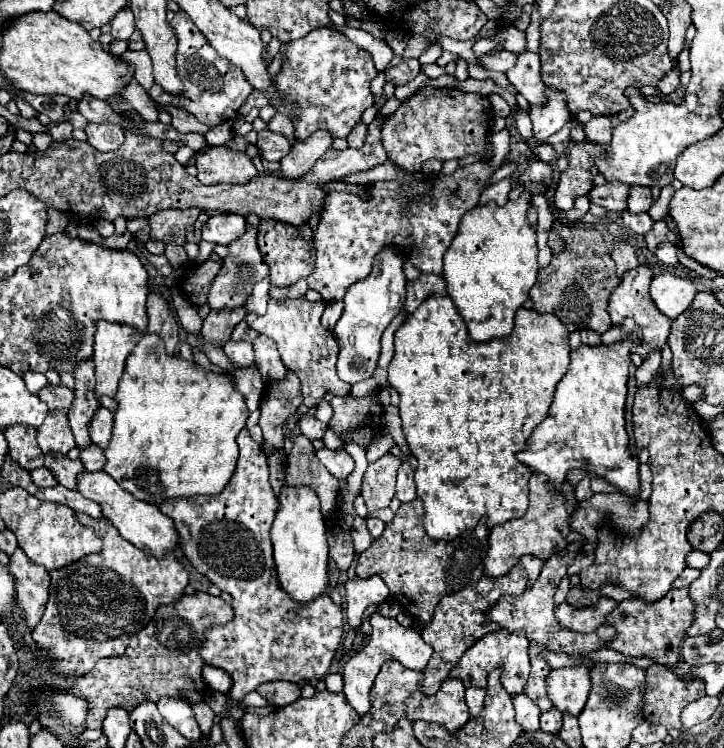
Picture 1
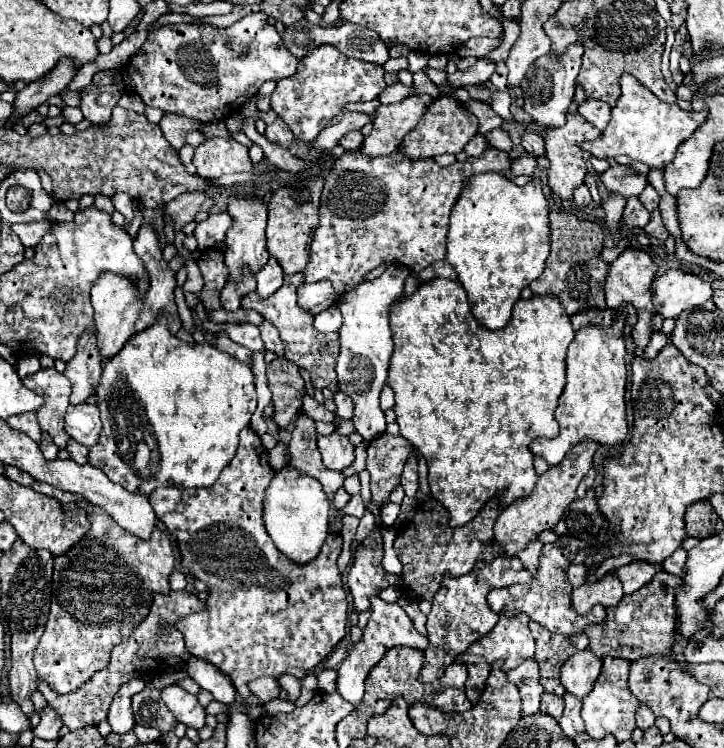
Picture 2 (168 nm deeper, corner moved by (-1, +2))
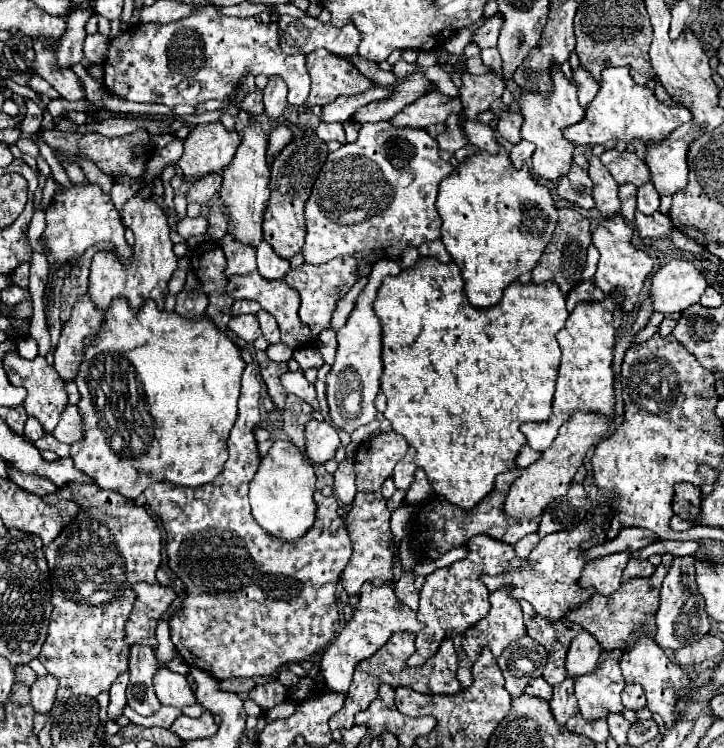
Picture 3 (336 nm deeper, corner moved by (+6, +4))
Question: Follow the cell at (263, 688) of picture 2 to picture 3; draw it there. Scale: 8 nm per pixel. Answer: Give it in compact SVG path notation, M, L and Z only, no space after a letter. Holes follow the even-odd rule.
M230 678L230 680L226 680L226 682L218 682L218 686L220 686L220 690L224 690L224 692L236 692L236 694L246 696L256 684L254 684L250 678Z

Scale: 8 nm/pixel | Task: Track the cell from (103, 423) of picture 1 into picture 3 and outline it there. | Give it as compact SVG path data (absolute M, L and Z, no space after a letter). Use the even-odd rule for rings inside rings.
M68 404L66 406L66 410L62 412L60 422L54 428L52 436L58 442L64 442L64 444L72 444L78 438L82 438L82 418L78 414L78 406L74 406L74 404Z

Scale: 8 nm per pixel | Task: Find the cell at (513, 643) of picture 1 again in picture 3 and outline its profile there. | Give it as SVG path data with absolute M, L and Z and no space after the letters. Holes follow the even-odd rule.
M498 588L496 592L490 594L490 612L480 620L476 622L474 626L470 626L470 630L466 630L464 634L452 634L452 640L454 640L454 646L456 646L456 654L458 654L458 680L462 684L462 688L468 688L470 682L472 682L472 662L480 656L482 648L490 648L490 652L498 658L502 654L502 648L506 648L512 640L518 640L520 636L526 634L526 628L524 628L524 622L522 622L522 608L518 604L516 598L510 596L510 590L504 590L504 588Z

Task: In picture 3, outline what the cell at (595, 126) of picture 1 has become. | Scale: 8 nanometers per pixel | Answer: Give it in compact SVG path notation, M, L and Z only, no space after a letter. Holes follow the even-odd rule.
M580 66L576 68L576 70L572 70L572 74L574 74L574 82L576 82L576 86L578 86L578 98L580 98L580 106L582 108L586 108L590 102L592 102L592 98L596 96L596 92L598 92L598 82L594 82L594 78L590 78L590 74L586 74Z

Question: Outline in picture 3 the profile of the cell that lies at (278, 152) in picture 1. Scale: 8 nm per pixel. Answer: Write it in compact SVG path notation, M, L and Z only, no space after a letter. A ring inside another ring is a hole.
M270 78L268 86L264 88L264 106L266 106L266 116L276 120L282 116L286 108L286 82L282 78Z

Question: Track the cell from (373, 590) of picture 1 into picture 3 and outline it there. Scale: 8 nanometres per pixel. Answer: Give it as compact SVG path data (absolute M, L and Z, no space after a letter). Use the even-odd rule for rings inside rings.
M358 492L350 506L350 512L346 514L346 526L354 544L354 552L348 566L342 572L344 590L348 594L358 594L364 582L372 582L376 587L384 583L392 584L396 548L390 532L390 510L386 508L386 498L380 492Z

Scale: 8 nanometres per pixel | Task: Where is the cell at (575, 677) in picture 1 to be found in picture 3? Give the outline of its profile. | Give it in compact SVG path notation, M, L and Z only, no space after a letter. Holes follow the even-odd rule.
M582 632L578 634L578 638L574 638L574 642L570 642L570 650L568 650L568 658L566 658L566 670L568 676L582 676L592 672L598 666L598 656L602 652L602 646L598 644L598 640L588 634Z

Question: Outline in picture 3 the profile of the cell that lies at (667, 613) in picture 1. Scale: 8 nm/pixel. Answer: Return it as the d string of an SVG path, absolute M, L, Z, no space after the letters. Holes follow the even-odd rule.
M662 554L662 564L656 568L656 572L650 578L630 578L628 582L624 582L612 596L602 596L602 594L594 594L590 598L590 602L586 602L586 606L580 606L578 610L570 610L568 620L580 624L586 632L590 632L594 638L598 638L600 646L604 650L624 650L632 632L642 632L648 628L650 620L654 618L658 604L660 604L660 586L664 576L668 574L672 560L676 556L672 554Z

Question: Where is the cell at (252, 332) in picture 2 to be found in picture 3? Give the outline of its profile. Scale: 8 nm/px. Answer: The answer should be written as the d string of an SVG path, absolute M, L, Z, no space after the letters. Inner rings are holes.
M242 314L242 316L234 316L228 324L228 328L238 336L242 338L244 342L254 342L262 332L260 332L260 326L258 326L258 318L254 314Z

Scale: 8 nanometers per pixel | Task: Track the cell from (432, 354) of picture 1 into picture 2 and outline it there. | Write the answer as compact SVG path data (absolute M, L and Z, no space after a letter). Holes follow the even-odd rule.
M431 280L427 284L421 284L417 288L417 292L409 298L401 296L401 300L391 308L391 332L393 332L393 354L391 354L391 366L389 366L389 378L387 384L393 388L395 392L395 414L397 414L397 424L401 428L401 436L405 440L409 440L427 460L427 468L429 468L429 488L431 488L431 496L435 500L439 500L447 512L449 512L449 524L455 526L463 526L469 520L473 520L477 516L477 512L481 510L481 498L479 498L479 490L491 490L495 496L501 496L501 508L521 500L521 498L529 498L529 494L533 492L537 474L533 468L533 454L529 452L529 446L533 440L537 438L553 438L559 432L559 426L555 422L555 408L557 408L557 398L563 392L565 386L565 354L567 354L567 346L573 342L575 332L571 328L571 318L565 314L565 310L561 308L559 300L553 296L533 296L529 300L519 300L513 308L511 320L505 328L501 330L487 330L483 328L471 314L469 304L467 304L467 296L465 290L459 282L453 280Z

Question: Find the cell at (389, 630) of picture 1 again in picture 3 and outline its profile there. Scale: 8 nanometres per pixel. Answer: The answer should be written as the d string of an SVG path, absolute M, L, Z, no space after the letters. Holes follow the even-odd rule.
M366 582L360 590L360 602L354 608L352 620L344 624L342 632L332 640L332 644L322 654L320 672L324 676L326 686L332 692L346 692L352 682L354 666L370 658L376 650L380 650L394 632L404 632L404 630L410 630L410 632L422 630L422 624L416 620L416 612L396 598L392 586L386 584L386 586L376 588L372 582Z

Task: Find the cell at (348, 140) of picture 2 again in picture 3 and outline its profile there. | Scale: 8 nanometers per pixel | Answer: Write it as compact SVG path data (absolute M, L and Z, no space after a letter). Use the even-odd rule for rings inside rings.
M320 122L316 128L316 134L320 140L330 142L330 140L338 140L340 144L346 144L346 136L344 136L344 128L342 124L324 124Z

